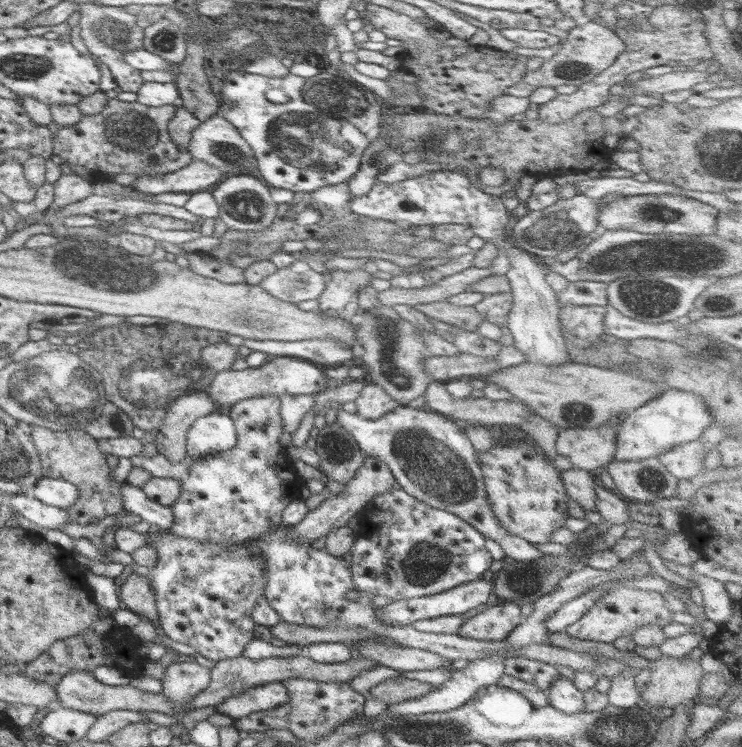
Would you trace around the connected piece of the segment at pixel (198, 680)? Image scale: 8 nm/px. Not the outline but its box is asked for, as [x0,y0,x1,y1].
[160,661,210,706]

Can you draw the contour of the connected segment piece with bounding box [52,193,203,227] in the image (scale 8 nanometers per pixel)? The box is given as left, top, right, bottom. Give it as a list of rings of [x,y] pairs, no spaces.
[[[93,193],[90,196],[70,203],[52,218],[63,220],[67,216],[86,215],[95,218],[95,221],[100,225],[107,225],[109,223],[121,222],[123,217],[126,216],[139,217],[141,214],[157,214],[172,217],[173,219],[180,219],[194,224],[196,227],[203,220],[191,215],[183,208],[174,208],[169,206],[169,204],[148,202],[146,199],[135,200],[127,198],[126,200],[114,200],[109,196],[95,196]]]

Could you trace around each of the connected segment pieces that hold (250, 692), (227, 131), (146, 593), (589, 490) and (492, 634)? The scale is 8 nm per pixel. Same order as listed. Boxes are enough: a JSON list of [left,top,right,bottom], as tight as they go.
[[214,682,288,719],[187,115,266,184],[118,575,159,626],[560,468,598,511],[456,602,522,641]]

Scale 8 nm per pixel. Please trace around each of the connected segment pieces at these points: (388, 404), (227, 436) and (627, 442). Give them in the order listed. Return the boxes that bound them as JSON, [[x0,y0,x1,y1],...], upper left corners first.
[[354,384,399,419],[185,411,235,460],[615,388,713,461]]

